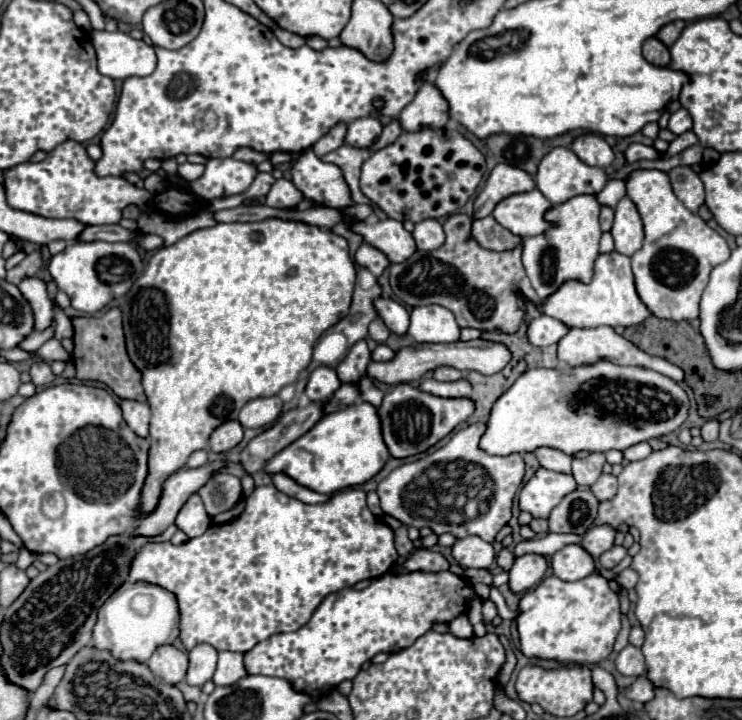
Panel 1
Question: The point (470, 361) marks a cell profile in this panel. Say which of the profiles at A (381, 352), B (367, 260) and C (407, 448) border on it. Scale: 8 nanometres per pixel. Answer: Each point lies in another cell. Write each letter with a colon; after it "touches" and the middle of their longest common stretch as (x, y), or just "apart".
A: touches (385, 360)
B: apart
C: touches (405, 382)

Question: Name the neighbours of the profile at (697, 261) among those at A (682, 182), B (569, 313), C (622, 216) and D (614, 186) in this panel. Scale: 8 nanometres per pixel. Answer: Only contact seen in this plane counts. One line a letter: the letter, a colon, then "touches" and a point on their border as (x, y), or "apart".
A: touches (677, 196)
B: touches (636, 288)
C: touches (642, 223)
D: touches (625, 187)

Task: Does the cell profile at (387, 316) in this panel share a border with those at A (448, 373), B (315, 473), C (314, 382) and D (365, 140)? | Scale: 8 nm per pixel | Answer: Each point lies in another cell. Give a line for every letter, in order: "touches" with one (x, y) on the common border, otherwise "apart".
A: apart
B: apart
C: apart
D: apart

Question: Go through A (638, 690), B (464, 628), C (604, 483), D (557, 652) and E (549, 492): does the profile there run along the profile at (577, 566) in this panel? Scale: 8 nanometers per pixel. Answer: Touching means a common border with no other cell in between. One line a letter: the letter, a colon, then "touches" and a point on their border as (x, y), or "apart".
A: apart
B: apart
C: apart
D: touches (574, 580)
E: apart

